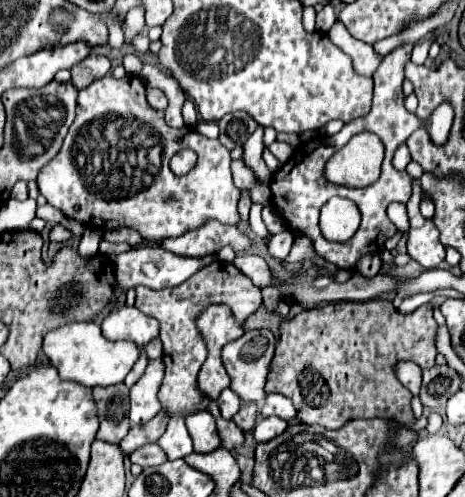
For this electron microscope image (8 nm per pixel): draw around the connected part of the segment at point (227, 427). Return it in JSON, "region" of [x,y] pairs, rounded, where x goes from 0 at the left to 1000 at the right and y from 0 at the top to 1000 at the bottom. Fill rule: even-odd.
{"region":[[[445,815],[445,827],[449,827],[454,835],[462,835],[462,843],[467,843],[471,875],[475,875],[475,883],[484,887],[480,899],[501,903],[501,899],[510,899],[510,895],[523,891],[523,867],[514,867],[514,859],[505,859],[501,847],[484,847],[471,827],[458,827],[458,815]]]}

